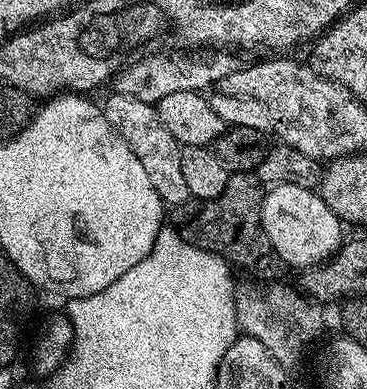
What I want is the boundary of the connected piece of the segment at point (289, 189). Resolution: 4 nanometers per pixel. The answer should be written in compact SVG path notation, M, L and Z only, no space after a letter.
M275 185L265 190L262 226L283 266L295 265L301 271L329 261L344 244L344 222L324 203L321 192L299 185Z

